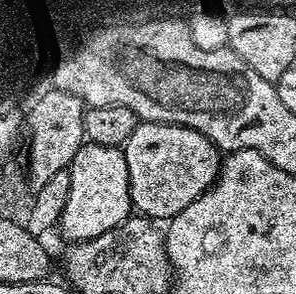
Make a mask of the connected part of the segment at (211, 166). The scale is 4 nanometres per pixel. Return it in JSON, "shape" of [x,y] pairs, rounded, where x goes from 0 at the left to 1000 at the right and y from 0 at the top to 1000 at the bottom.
{"shape":[[[463,418],[453,456],[412,493],[439,592],[439,673],[470,731],[564,755],[703,643],[743,588],[747,520],[669,442],[611,422]]]}

